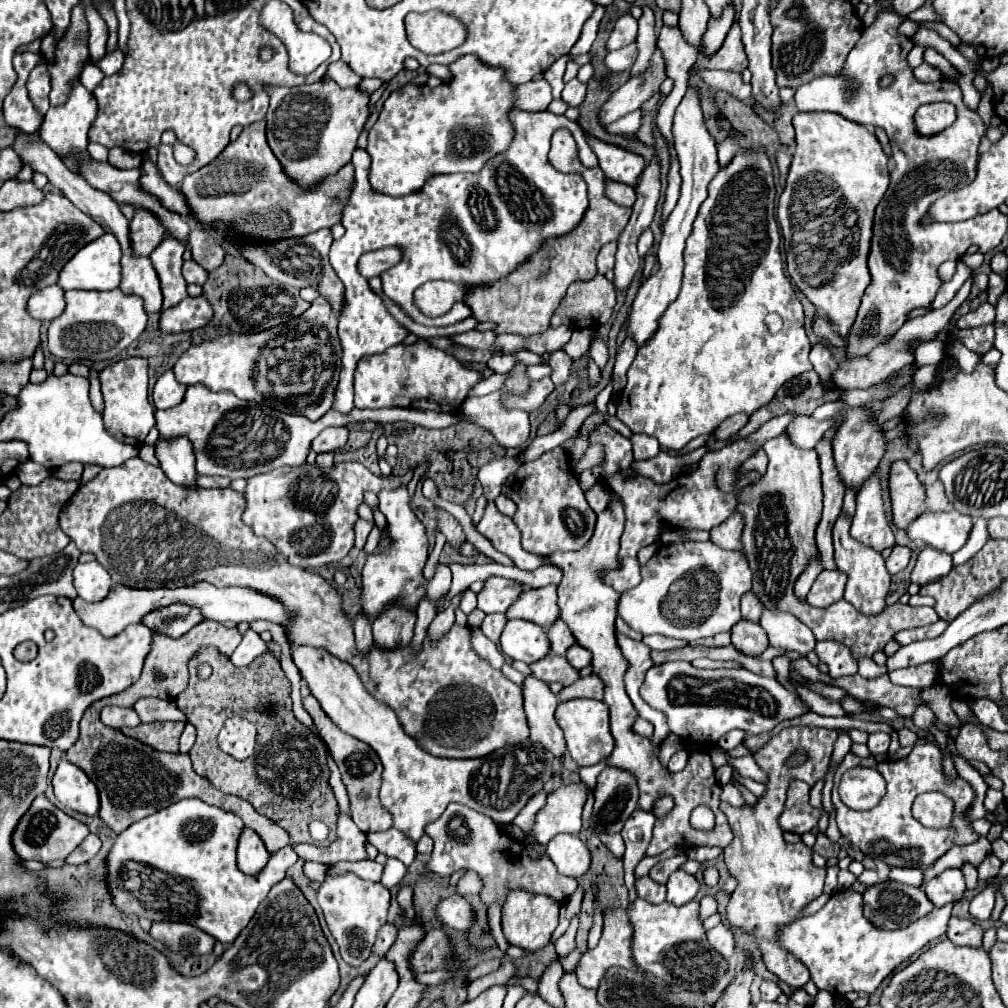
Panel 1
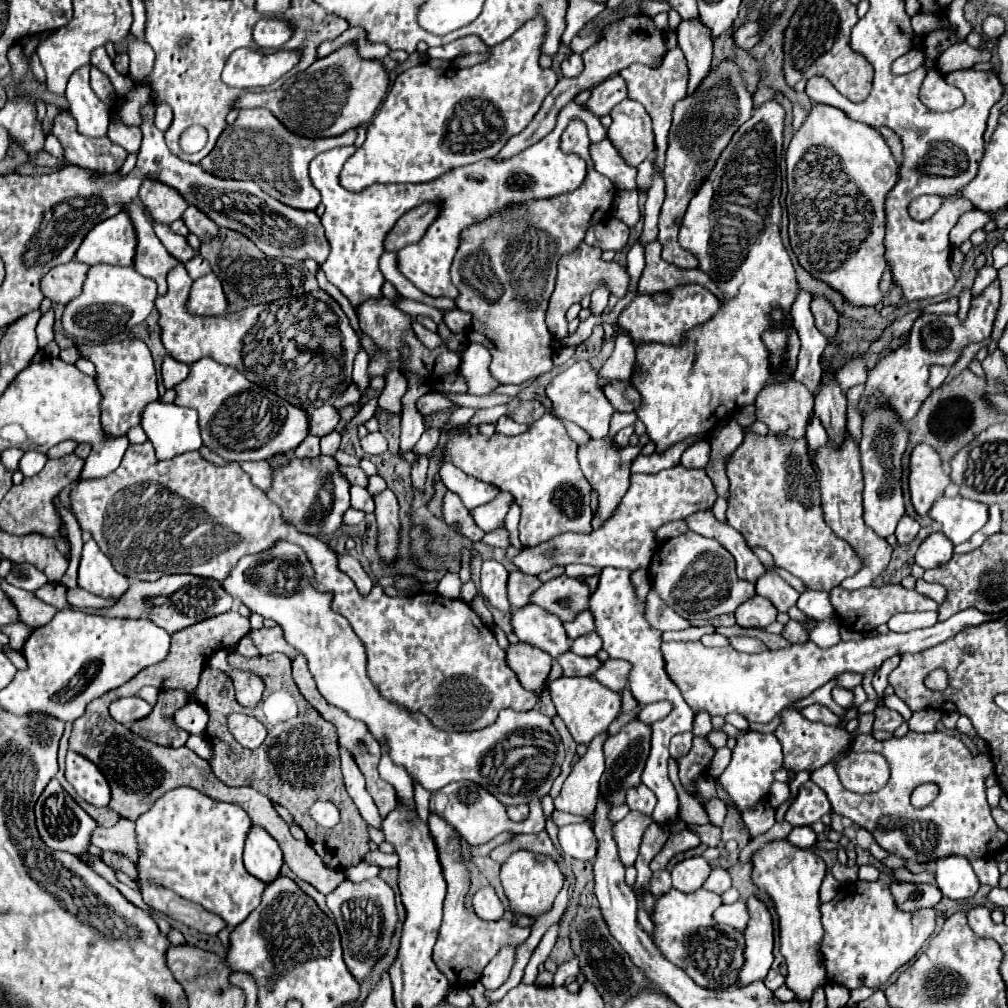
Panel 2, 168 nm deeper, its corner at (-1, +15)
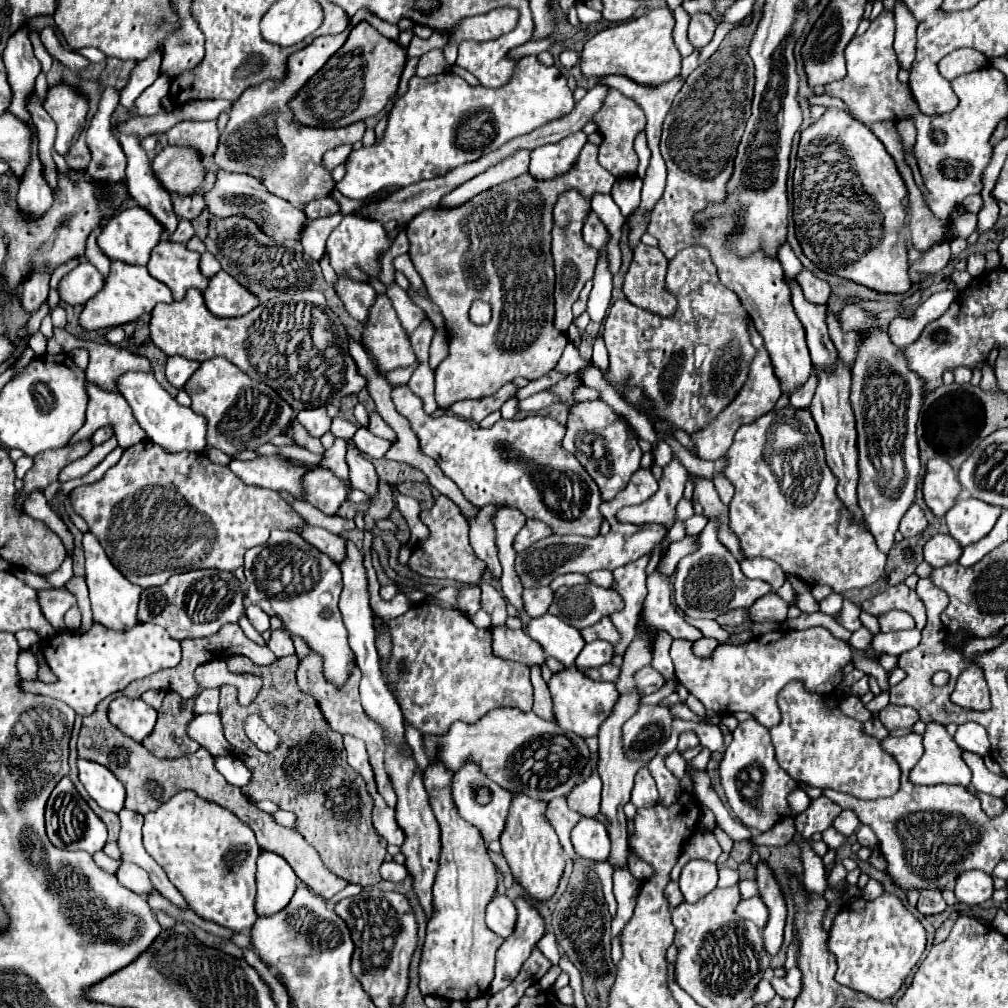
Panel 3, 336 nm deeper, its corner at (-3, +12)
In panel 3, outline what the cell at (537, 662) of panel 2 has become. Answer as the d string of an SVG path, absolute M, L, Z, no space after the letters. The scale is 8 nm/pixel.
M506 625L490 627L494 655L524 665L540 665L544 661L544 651L534 639L530 639L522 629L510 629Z

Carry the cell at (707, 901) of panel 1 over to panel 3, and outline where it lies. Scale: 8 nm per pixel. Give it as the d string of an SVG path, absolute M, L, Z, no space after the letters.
M722 867L720 869L720 881L718 881L718 887L730 887L738 883L738 871L732 871L728 867Z

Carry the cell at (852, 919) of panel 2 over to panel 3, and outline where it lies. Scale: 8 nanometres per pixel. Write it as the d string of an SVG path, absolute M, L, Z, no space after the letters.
M880 895L874 901L858 899L844 905L828 935L828 951L838 961L836 981L872 999L886 1001L902 985L926 947L926 931L896 895Z

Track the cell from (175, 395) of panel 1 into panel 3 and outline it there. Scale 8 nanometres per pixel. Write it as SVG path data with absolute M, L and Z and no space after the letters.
M168 357L168 363L166 363L166 377L168 381L182 389L184 383L192 377L192 373L200 367L198 361L188 361L184 357Z

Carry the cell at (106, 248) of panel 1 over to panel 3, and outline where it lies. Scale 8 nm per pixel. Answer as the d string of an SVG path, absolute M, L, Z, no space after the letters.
M130 205L126 211L114 215L102 227L102 233L98 235L98 247L110 259L120 259L120 261L126 261L126 263L132 263L132 265L146 265L150 251L162 239L162 233L164 233L162 223L158 223L154 219L154 215L150 215L150 211L146 211L144 207L138 207L138 205Z

